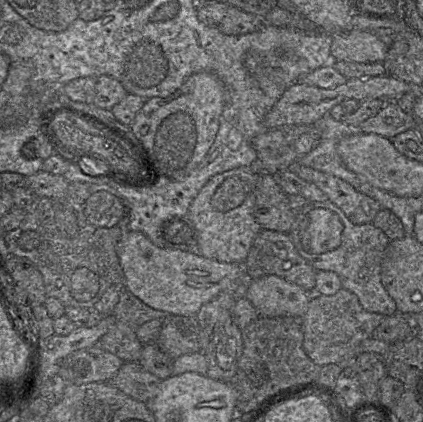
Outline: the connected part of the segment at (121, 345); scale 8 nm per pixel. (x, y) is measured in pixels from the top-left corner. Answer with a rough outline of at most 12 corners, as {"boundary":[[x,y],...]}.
{"boundary":[[123,289],[114,325],[95,346],[123,362],[138,362],[137,329],[170,314]]}

